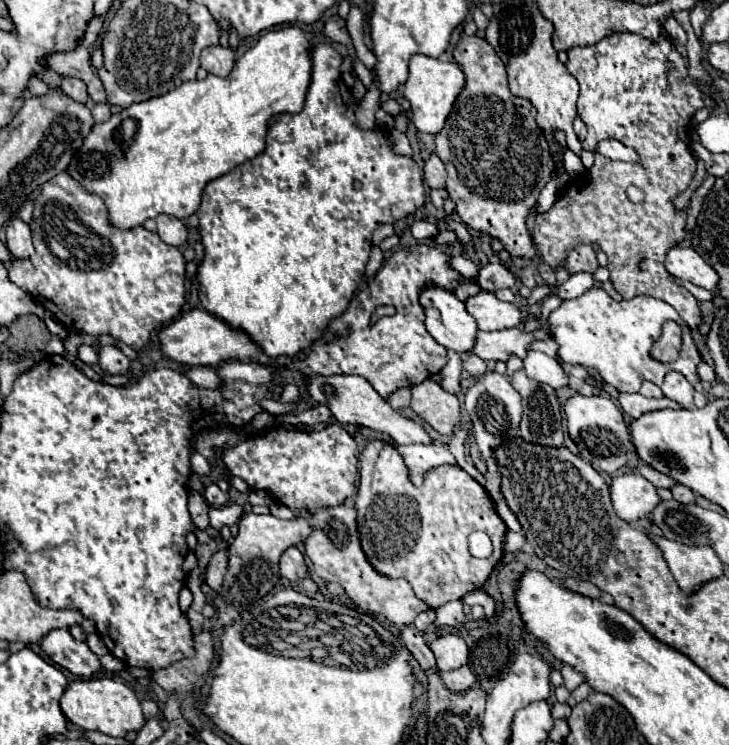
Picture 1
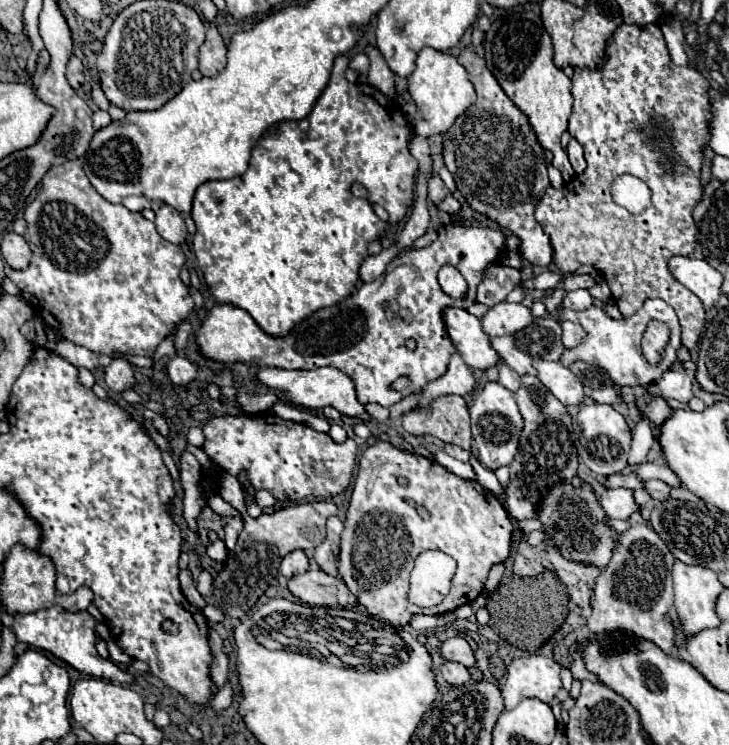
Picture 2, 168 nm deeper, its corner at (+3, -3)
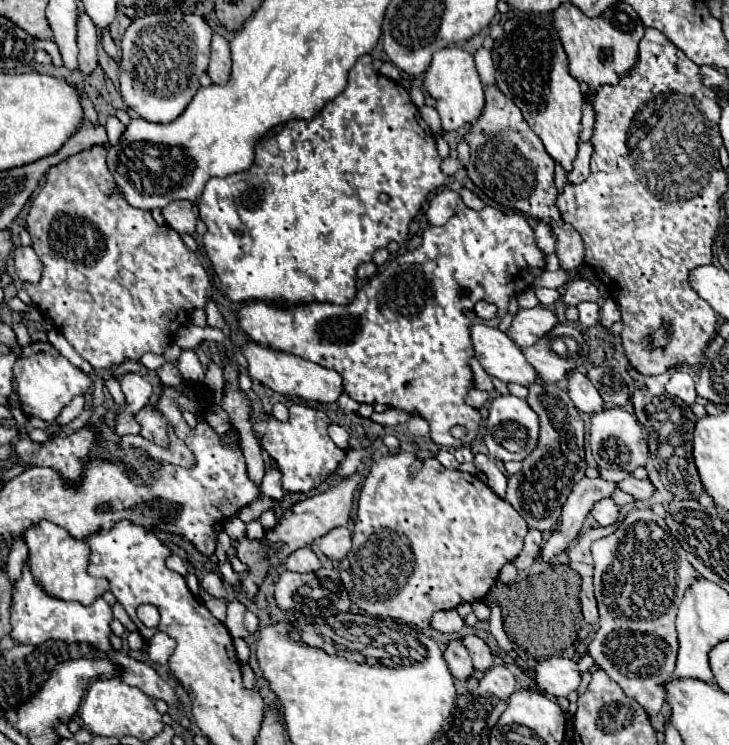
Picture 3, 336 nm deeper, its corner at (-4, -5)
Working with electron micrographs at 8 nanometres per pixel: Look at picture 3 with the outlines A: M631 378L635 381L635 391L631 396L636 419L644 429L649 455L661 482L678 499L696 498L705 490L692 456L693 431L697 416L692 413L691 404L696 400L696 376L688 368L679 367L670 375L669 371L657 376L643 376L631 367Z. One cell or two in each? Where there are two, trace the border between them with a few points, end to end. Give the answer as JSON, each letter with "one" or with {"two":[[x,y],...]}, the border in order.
{"A":{"two":[[671,375],[667,379],[664,388],[671,395],[690,405]]}}

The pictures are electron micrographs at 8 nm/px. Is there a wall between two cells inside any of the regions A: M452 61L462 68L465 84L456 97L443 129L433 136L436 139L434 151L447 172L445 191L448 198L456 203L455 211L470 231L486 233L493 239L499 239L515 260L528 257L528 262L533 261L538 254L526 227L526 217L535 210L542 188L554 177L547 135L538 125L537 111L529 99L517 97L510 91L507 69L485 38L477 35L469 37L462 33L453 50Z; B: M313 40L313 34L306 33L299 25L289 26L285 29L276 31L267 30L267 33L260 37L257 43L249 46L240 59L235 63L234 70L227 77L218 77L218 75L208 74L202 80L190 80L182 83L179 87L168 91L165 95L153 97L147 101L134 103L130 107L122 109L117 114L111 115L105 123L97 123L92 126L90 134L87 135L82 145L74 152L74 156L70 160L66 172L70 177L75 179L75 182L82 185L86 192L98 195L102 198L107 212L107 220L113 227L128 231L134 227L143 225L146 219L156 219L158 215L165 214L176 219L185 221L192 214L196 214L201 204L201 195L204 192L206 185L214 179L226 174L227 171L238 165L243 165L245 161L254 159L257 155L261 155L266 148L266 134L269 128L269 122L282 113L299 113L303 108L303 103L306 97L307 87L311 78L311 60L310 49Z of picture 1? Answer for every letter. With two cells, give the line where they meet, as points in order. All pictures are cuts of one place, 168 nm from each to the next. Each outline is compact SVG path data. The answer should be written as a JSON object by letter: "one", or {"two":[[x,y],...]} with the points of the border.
{"A":"one","B":"one"}

